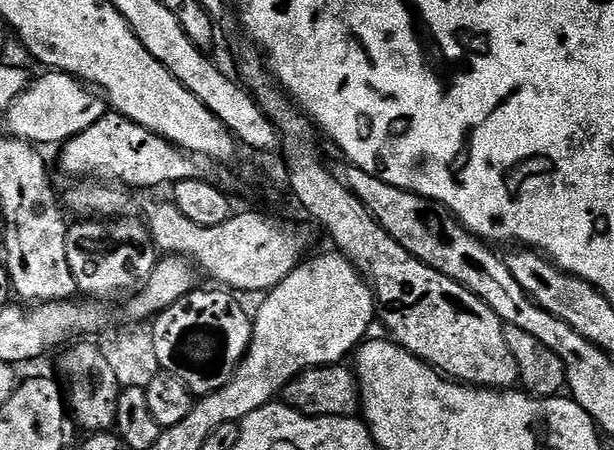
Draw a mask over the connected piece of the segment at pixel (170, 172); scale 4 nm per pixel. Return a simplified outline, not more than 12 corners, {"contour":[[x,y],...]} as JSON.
{"contour":[[114,112],[62,143],[75,180],[147,190],[198,157]]}

